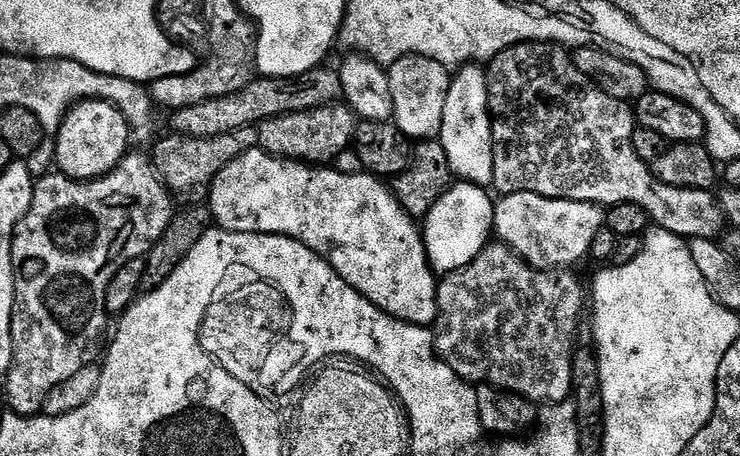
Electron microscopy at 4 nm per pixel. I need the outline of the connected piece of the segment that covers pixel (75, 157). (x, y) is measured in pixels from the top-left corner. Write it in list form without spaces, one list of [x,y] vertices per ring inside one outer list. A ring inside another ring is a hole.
[[[84,99],[72,104],[59,124],[54,137],[55,167],[73,180],[86,181],[104,169],[117,166],[130,150],[128,145],[130,121],[111,99]]]

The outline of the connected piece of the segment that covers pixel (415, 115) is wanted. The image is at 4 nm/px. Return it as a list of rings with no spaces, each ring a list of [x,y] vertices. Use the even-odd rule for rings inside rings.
[[[411,54],[395,60],[387,69],[392,95],[392,120],[405,136],[419,142],[435,137],[442,126],[442,110],[450,83],[450,72],[437,60]]]

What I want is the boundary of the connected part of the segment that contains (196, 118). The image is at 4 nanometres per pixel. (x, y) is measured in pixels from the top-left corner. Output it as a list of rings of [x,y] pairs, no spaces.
[[[335,67],[311,68],[297,76],[266,76],[253,78],[249,84],[237,87],[235,91],[218,98],[203,100],[201,104],[191,104],[177,108],[171,113],[173,133],[194,138],[221,136],[239,128],[259,126],[264,120],[288,112],[306,111],[330,104],[341,99],[340,73]]]

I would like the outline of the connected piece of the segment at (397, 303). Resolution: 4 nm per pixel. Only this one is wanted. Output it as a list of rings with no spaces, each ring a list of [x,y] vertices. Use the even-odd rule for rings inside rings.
[[[253,146],[242,155],[235,156],[214,178],[206,197],[211,219],[215,227],[225,228],[228,232],[275,229],[301,236],[322,252],[332,255],[332,260],[352,283],[364,288],[373,299],[380,299],[380,304],[392,308],[392,314],[396,312],[395,320],[421,326],[435,325],[436,315],[439,314],[436,301],[438,276],[428,262],[417,221],[409,216],[383,179],[363,171],[335,172],[332,168],[272,156],[259,146]]]

